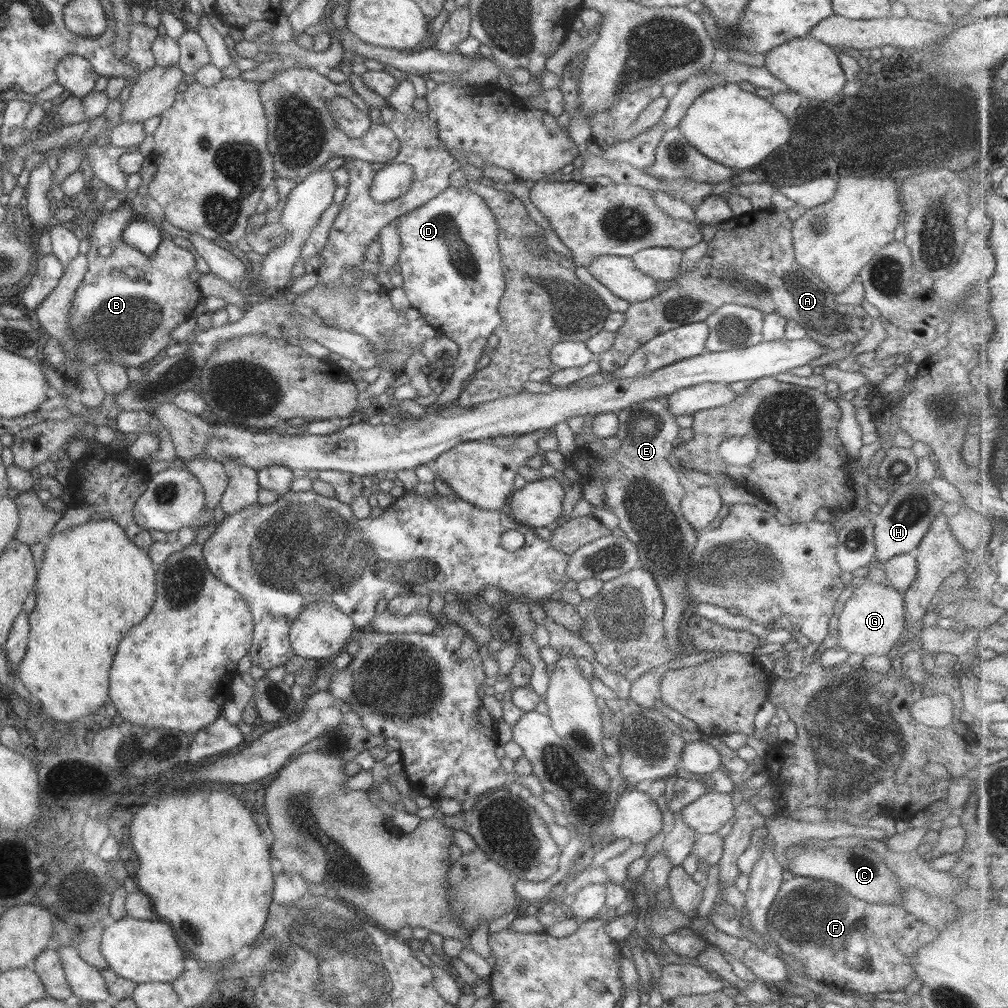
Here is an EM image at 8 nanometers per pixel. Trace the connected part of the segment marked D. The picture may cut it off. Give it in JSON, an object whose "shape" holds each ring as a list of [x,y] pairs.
{"shape":[[[448,186],[425,204],[398,216],[393,224],[398,230],[397,236],[401,244],[396,263],[403,279],[401,288],[408,300],[408,306],[415,308],[429,326],[458,346],[452,366],[453,373],[449,376],[445,389],[440,390],[433,406],[429,408],[434,410],[437,405],[451,403],[459,396],[461,382],[474,372],[475,363],[483,352],[488,336],[500,323],[498,299],[502,298],[504,291],[504,274],[497,249],[497,225],[492,210],[467,186]]]}

